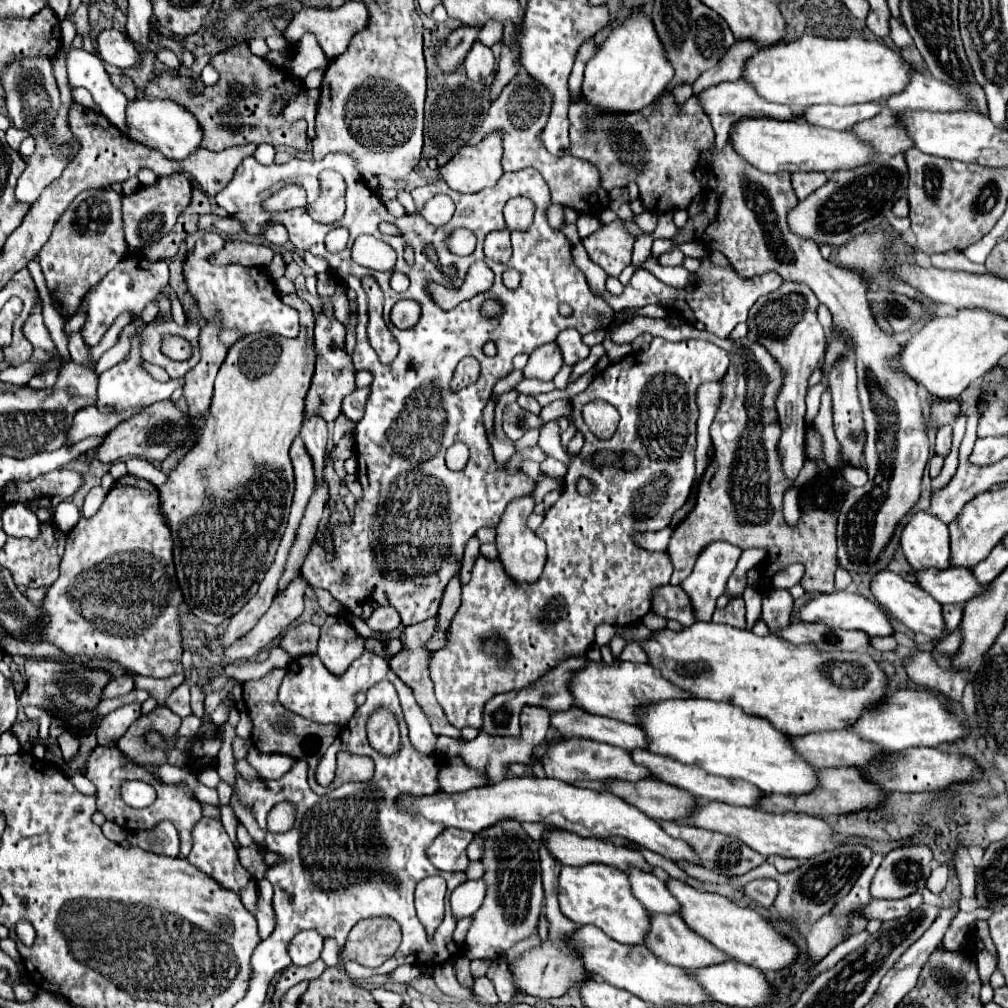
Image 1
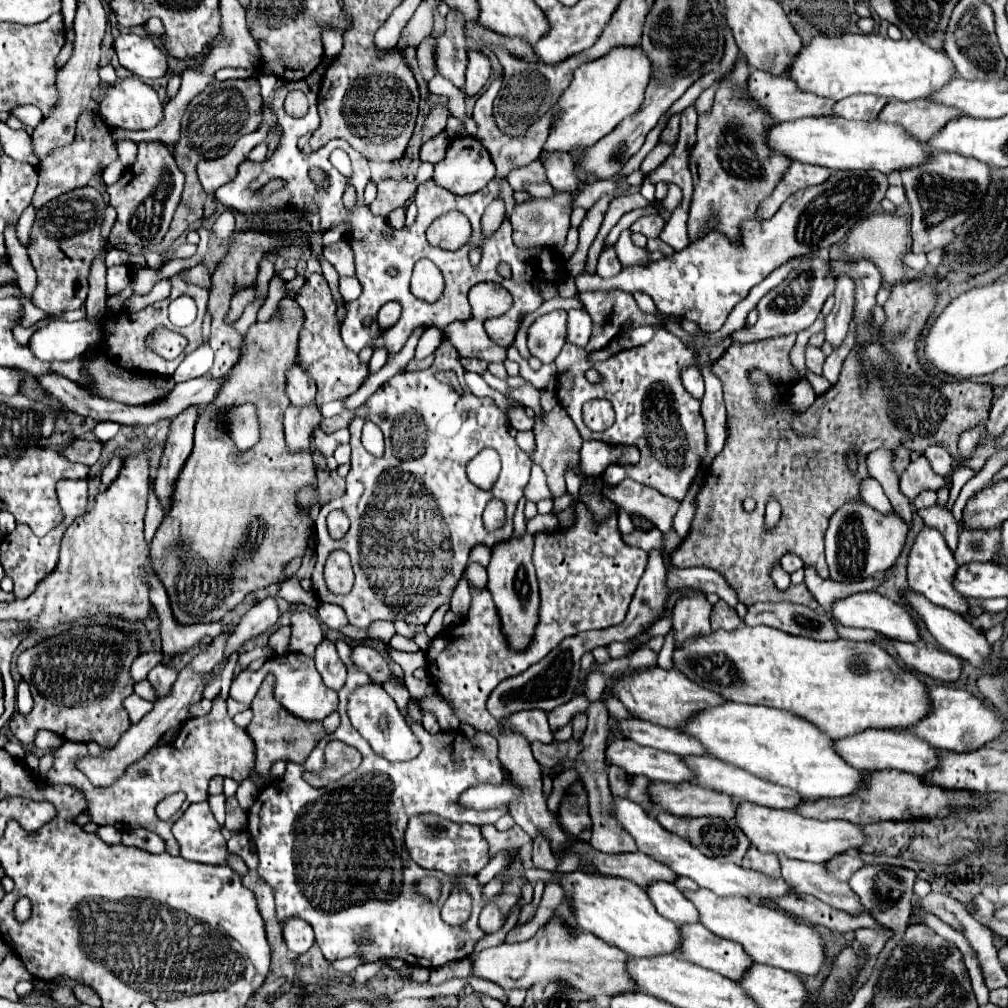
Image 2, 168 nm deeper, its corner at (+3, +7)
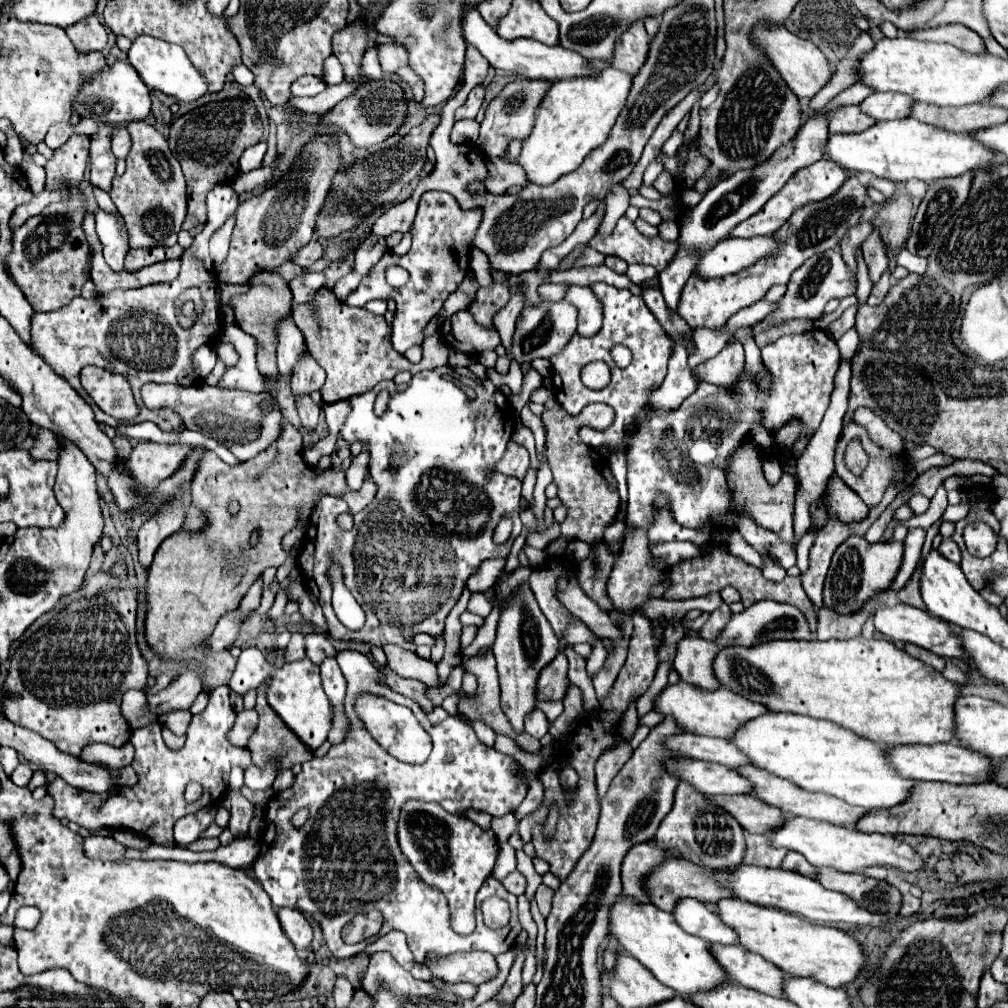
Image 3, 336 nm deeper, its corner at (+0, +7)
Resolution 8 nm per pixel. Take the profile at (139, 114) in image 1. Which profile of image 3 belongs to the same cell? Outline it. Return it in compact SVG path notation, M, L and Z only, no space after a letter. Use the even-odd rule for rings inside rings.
M115 62L105 72L99 72L95 78L91 78L83 88L77 100L79 116L89 116L93 120L99 120L103 124L127 124L131 120L147 120L151 114L151 92L145 86L145 82L133 72L133 66L129 62Z

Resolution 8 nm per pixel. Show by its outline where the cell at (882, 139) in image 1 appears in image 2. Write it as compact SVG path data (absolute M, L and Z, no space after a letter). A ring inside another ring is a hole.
M890 100L886 108L880 112L878 120L900 124L918 140L930 140L950 120L958 116L962 116L962 112L950 106L942 106L934 100L914 100L914 102Z

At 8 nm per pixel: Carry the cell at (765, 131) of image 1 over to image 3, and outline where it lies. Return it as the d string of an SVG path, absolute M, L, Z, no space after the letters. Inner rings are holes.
M913 118L877 122L855 134L829 134L823 142L823 156L845 170L869 172L893 182L907 182L911 178L929 182L945 176L961 176L979 168L991 166L995 156L969 134L953 134Z

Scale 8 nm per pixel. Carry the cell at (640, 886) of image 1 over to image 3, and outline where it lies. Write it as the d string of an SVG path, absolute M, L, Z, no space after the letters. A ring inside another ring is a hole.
M681 898L673 908L675 922L689 934L695 934L707 942L721 942L721 944L735 944L737 934L721 922L721 918L705 908L695 898Z

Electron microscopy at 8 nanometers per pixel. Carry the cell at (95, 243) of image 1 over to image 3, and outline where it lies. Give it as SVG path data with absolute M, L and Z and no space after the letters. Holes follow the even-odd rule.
M71 194L67 200L49 204L41 214L31 216L13 232L13 252L9 256L9 272L35 312L51 312L63 308L81 296L81 286L89 280L85 272L91 248L83 232L83 216L87 212L87 196Z

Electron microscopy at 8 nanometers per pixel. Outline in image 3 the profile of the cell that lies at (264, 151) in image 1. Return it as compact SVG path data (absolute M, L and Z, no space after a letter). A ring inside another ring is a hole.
M259 142L253 148L247 148L239 158L239 170L247 172L247 170L253 170L253 168L259 168L261 162L263 162L265 152L267 152L267 144L265 142Z

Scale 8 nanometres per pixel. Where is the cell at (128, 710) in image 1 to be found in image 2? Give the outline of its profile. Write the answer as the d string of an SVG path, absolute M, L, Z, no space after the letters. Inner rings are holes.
M132 694L132 696L128 696L128 698L124 700L124 708L126 708L128 718L130 718L132 724L138 724L138 720L140 720L146 712L150 712L152 706L154 706L154 704L152 704L150 700L140 698L138 694Z

